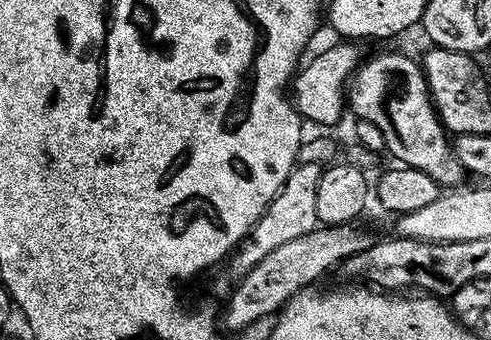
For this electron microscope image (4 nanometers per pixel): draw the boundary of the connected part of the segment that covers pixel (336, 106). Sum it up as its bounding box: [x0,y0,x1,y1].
[291,40,362,126]

